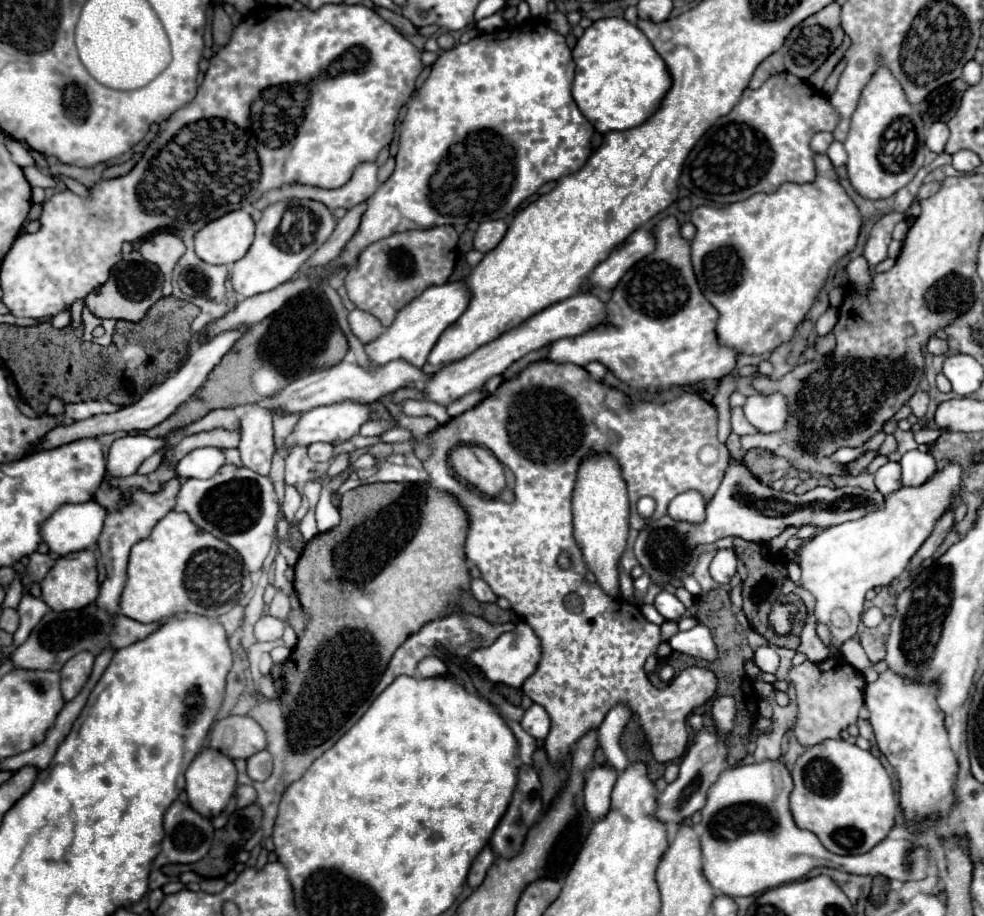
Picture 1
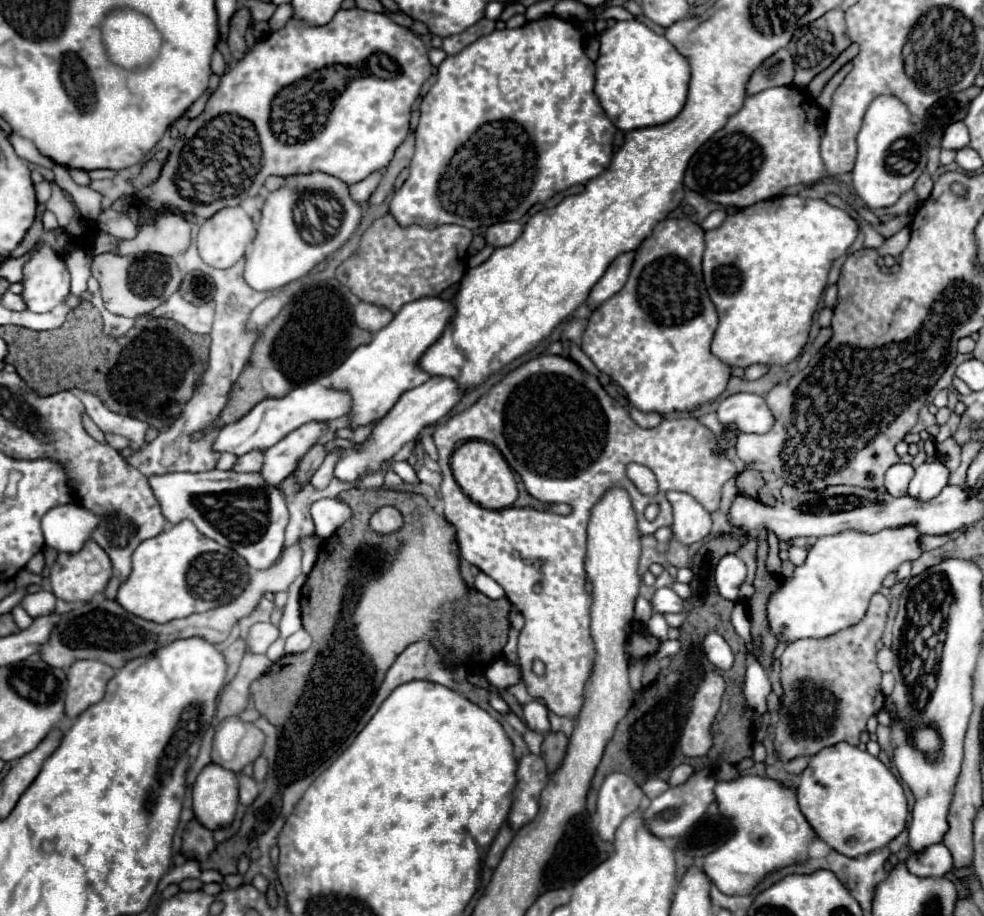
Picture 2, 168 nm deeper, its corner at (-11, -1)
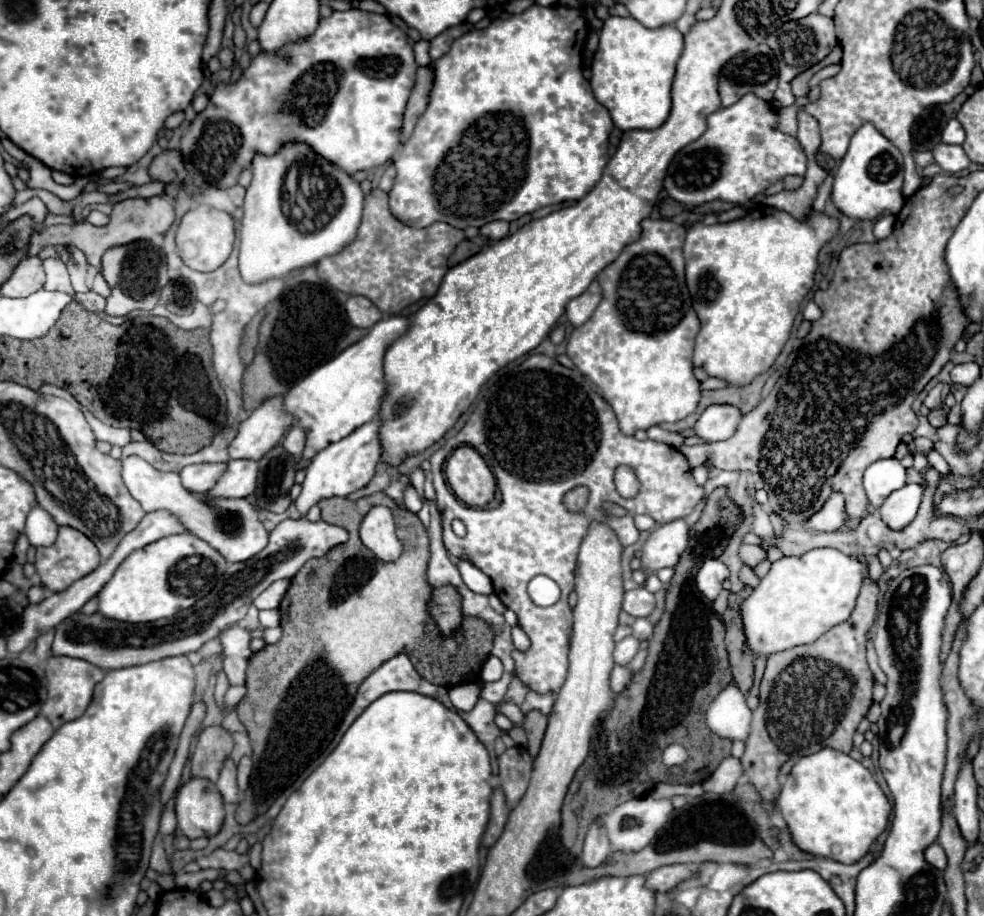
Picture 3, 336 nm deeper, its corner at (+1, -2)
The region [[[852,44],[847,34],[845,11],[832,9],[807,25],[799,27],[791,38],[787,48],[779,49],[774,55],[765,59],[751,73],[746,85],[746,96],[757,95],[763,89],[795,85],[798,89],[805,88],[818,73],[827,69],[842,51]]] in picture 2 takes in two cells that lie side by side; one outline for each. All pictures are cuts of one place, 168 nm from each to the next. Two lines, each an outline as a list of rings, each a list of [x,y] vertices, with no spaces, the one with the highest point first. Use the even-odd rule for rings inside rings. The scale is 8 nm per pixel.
[[[840,8],[832,9],[822,17],[799,27],[787,45],[795,66],[793,85],[798,89],[805,88],[818,73],[827,69],[851,44],[852,41],[848,37],[845,24],[845,11]]]
[[[788,48],[779,49],[751,73],[746,96],[757,95],[763,89],[793,84],[795,66]]]

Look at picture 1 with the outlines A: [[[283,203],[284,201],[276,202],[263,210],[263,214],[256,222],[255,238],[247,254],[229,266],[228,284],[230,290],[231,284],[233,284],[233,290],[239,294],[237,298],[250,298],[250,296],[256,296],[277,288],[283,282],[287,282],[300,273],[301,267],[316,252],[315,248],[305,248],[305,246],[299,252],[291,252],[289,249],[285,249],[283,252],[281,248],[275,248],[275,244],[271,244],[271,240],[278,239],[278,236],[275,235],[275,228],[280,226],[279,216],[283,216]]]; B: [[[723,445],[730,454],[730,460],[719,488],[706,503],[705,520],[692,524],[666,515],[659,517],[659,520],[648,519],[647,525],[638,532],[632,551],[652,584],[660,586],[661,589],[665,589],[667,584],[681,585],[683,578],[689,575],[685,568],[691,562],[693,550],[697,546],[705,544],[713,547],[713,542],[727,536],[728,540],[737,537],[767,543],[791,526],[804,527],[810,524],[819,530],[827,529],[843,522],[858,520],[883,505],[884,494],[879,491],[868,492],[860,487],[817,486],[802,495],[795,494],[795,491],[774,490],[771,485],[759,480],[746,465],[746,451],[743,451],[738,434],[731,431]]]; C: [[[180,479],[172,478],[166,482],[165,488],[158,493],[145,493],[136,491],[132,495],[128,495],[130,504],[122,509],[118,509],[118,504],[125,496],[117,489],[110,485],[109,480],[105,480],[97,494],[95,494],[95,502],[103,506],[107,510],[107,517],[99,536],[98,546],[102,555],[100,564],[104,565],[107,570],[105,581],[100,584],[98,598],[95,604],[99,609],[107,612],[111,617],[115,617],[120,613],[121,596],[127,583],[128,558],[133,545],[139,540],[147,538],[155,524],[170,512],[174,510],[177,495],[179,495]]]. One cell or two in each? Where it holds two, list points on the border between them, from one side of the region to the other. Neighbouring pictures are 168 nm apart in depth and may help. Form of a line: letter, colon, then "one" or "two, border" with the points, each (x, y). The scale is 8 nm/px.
A: one
B: one
C: one

